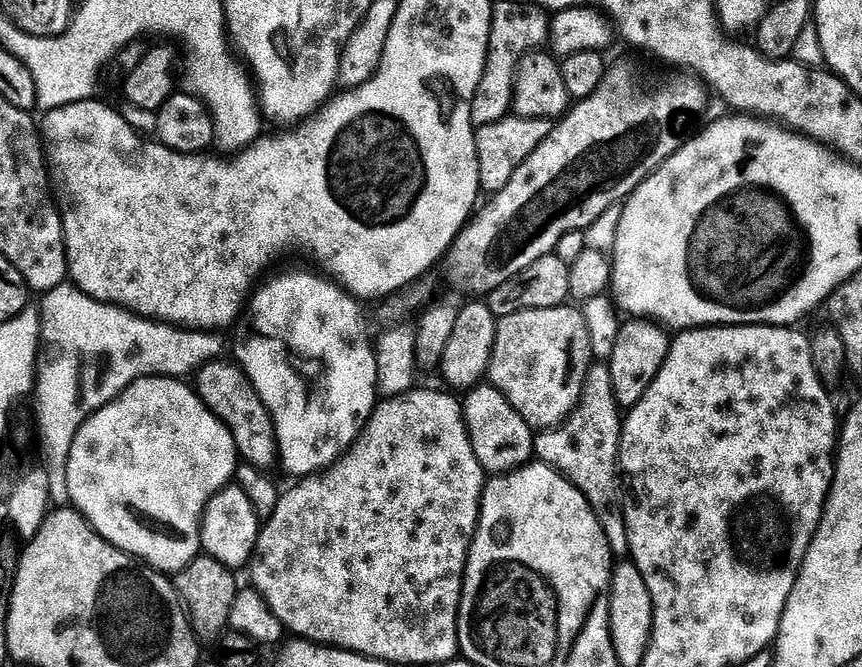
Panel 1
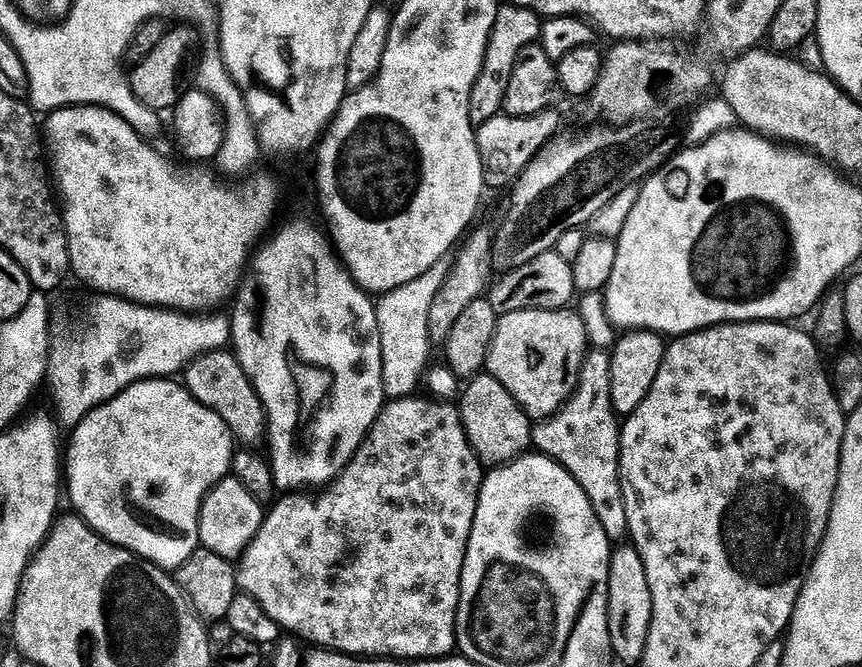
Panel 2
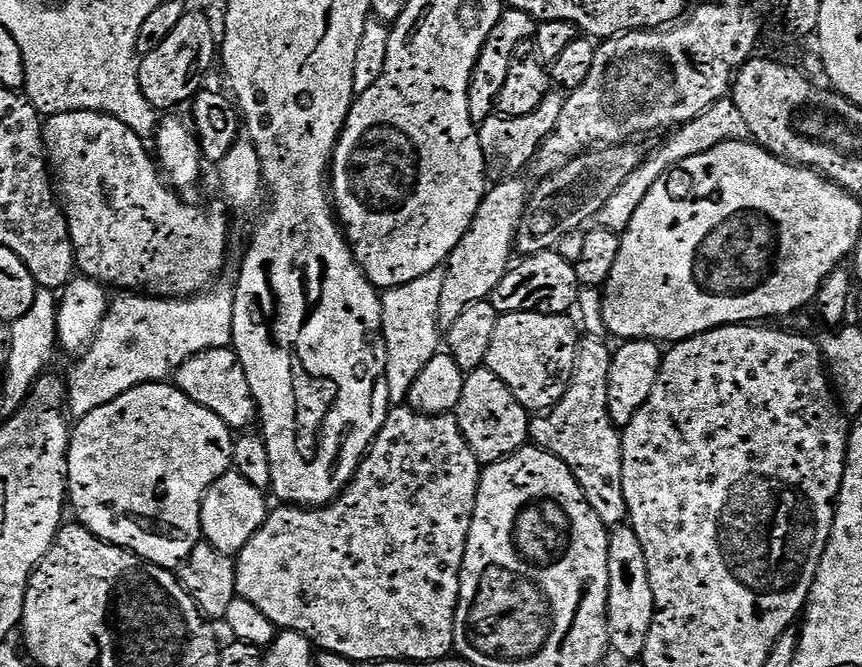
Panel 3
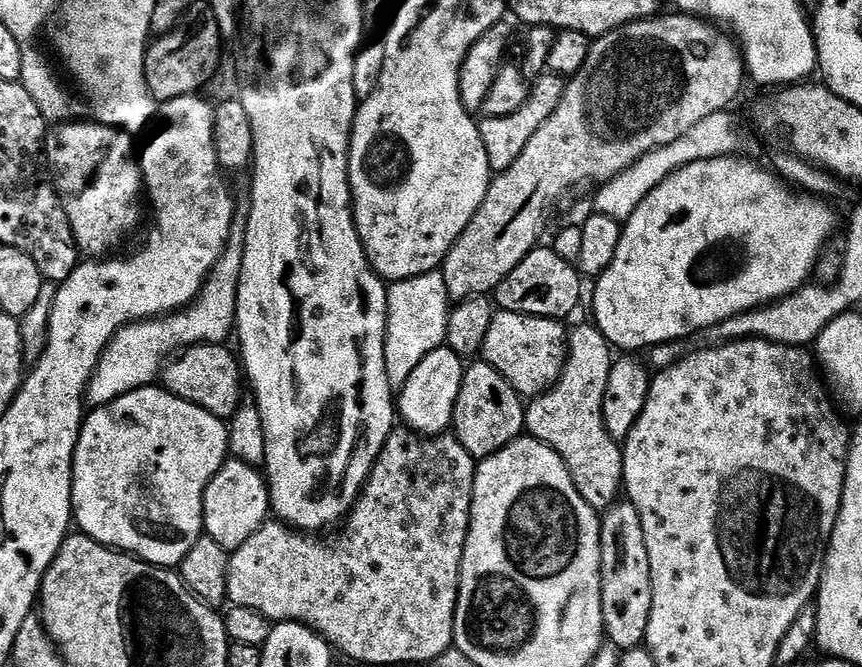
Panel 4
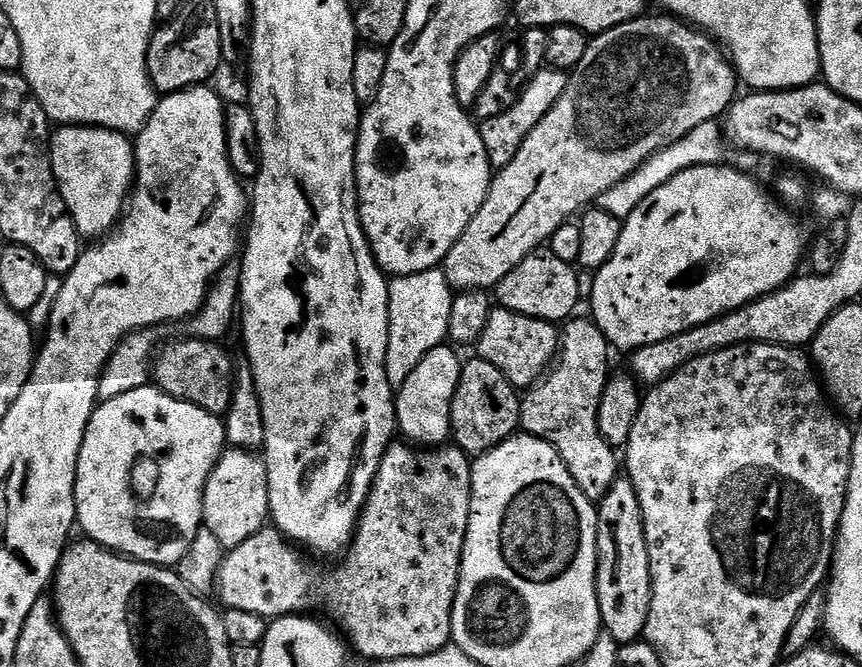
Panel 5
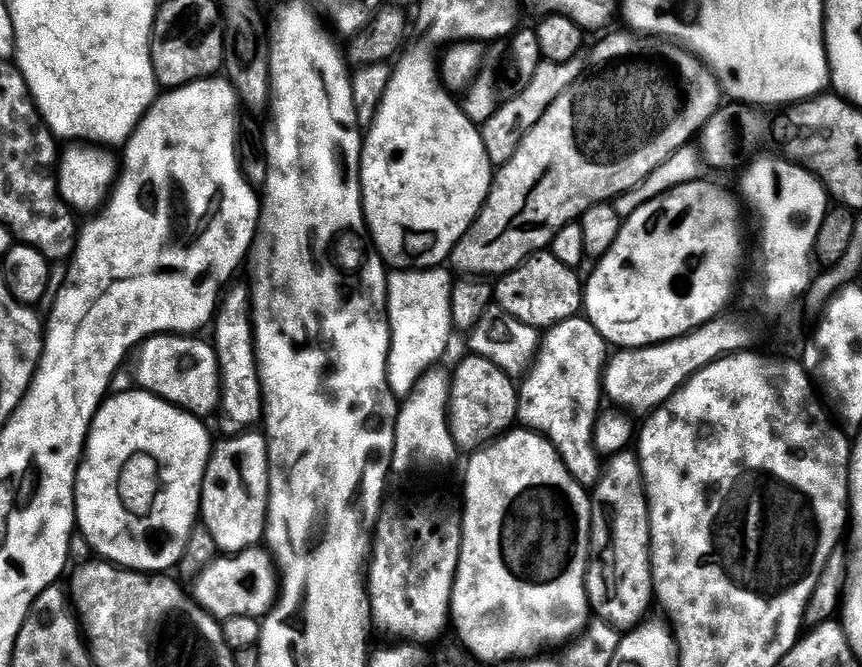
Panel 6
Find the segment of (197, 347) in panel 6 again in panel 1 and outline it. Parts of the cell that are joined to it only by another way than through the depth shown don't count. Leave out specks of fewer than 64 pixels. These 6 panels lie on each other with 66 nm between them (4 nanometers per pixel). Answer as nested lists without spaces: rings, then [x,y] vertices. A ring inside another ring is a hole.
[[[217,358],[195,373],[194,391],[200,401],[230,430],[236,440],[239,459],[254,468],[272,470],[272,467],[277,467],[280,458],[272,413],[262,402],[258,390],[254,390],[243,368],[235,363],[223,364],[222,361],[223,359]]]

